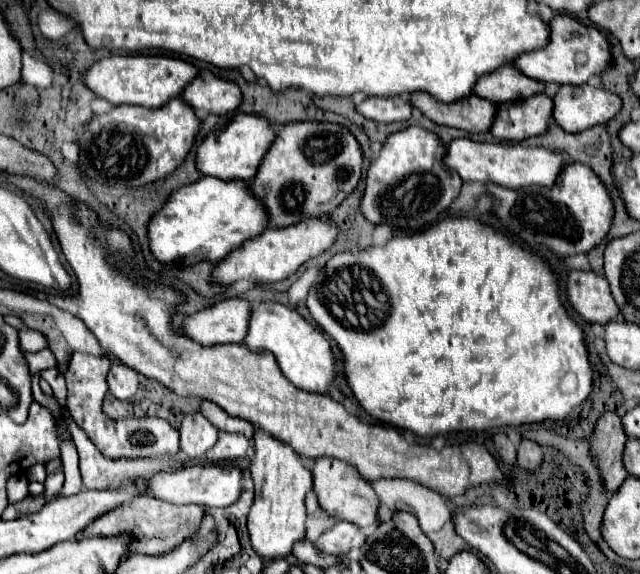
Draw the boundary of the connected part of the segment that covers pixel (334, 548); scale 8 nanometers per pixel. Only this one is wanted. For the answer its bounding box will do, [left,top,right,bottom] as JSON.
[313,522,365,556]

